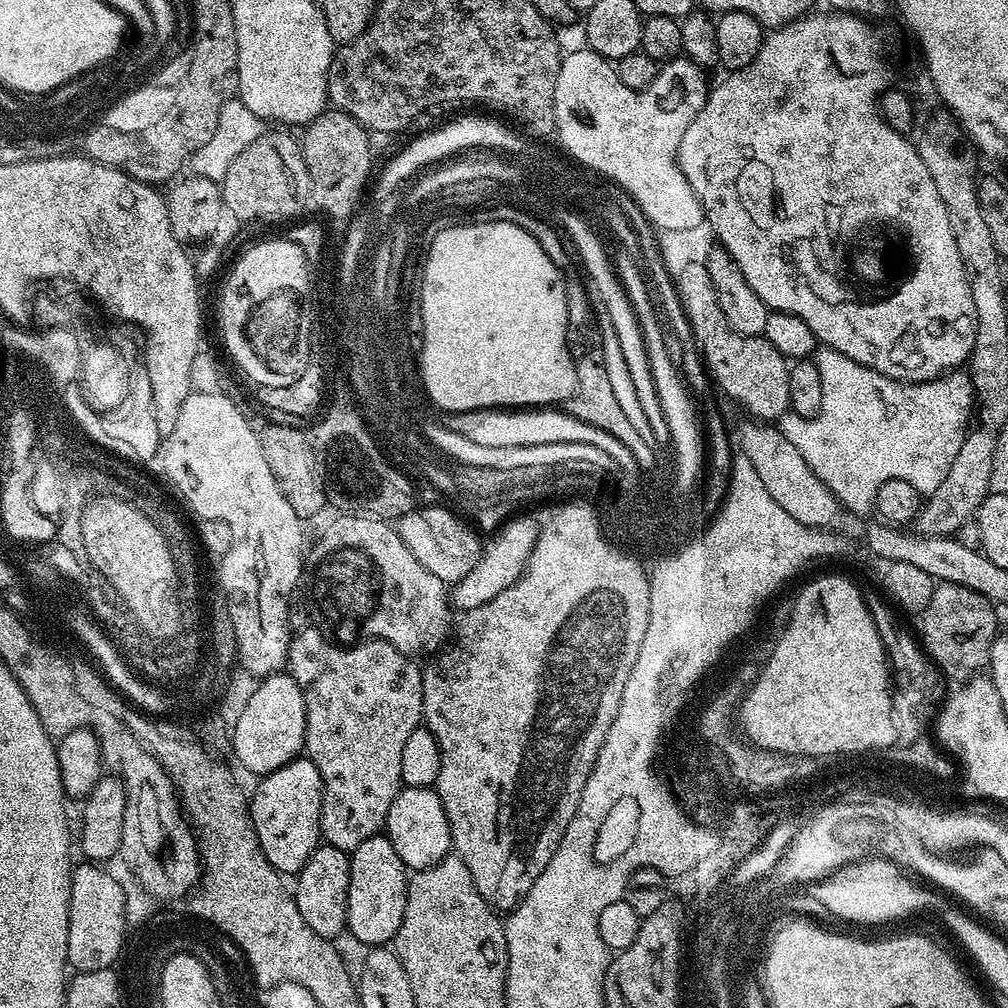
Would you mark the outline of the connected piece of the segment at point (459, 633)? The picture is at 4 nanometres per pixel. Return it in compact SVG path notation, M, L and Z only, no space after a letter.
M603 527L597 530L596 534L598 534L598 538L594 540L596 544L588 544L588 546L552 544L558 542L556 536L541 540L536 554L528 559L528 567L524 569L524 575L518 578L518 582L502 590L498 598L490 598L490 602L464 612L462 616L464 621L461 624L459 621L454 632L456 644L449 643L435 657L437 660L433 668L423 669L422 720L434 734L440 747L440 773L434 790L439 794L442 806L446 810L455 855L459 856L462 862L466 862L466 870L470 870L470 878L474 878L474 886L478 886L478 894L482 894L487 904L497 910L515 908L524 899L530 886L534 886L538 874L546 870L550 858L554 858L566 834L566 826L570 826L578 810L582 790L594 770L598 754L606 742L606 734L610 734L610 726L614 726L614 718L622 702L622 690L626 690L626 678L630 678L630 670L634 670L634 662L638 662L638 650L642 650L642 638L646 638L646 626L650 622L651 582L645 565L640 560L636 561L635 555L627 556L626 553L619 552L609 541Z

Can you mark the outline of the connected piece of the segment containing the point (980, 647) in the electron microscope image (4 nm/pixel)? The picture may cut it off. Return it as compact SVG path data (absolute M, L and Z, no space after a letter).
M937 583L926 610L918 616L918 640L927 659L931 660L949 681L971 680L989 667L992 643L998 635L995 611L997 612L997 609L992 601L966 586Z

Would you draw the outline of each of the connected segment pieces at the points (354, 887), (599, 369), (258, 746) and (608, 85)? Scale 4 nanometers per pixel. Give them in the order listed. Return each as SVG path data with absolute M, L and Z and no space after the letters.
M384 834L366 838L366 842L350 855L347 931L352 932L353 938L363 946L387 945L395 941L398 926L402 926L406 914L409 869L405 868L402 858L398 858L398 850L394 850Z
M599 330L591 333L585 354L575 361L576 391L567 401L568 415L578 418L578 422L586 422L598 430L606 430L606 434L610 434L610 438L618 438L618 442L622 442L622 446L626 446L626 450L630 450L630 454L634 454L637 465L641 469L650 467L656 460L655 454L652 453L654 451L653 445L648 444L645 439L641 439L629 418L626 418L621 404L617 401L617 396L613 393L613 387L609 383L609 375L606 374L602 334Z
M284 670L267 676L264 688L251 698L252 703L239 722L236 744L244 764L248 764L248 770L263 778L304 752L306 706L298 682L294 682L292 675Z
M581 46L560 61L560 71L554 86L555 135L560 136L560 144L580 164L601 172L608 180L613 180L617 189L631 197L637 209L659 230L694 230L694 226L704 224L704 207L698 202L686 174L682 174L678 162L678 150L686 126L696 116L698 110L708 100L710 83L704 77L705 69L687 58L669 60L657 71L654 82L642 91L630 90L622 86L613 61L600 56L587 46Z

